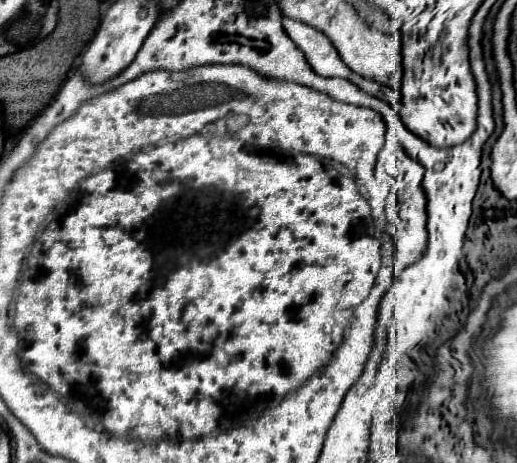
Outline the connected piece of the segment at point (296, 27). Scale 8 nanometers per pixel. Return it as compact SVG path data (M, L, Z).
M283 17L283 29L293 39L293 43L305 53L313 71L321 77L343 77L361 87L361 75L353 73L339 57L337 49L319 29L313 29L301 21Z

